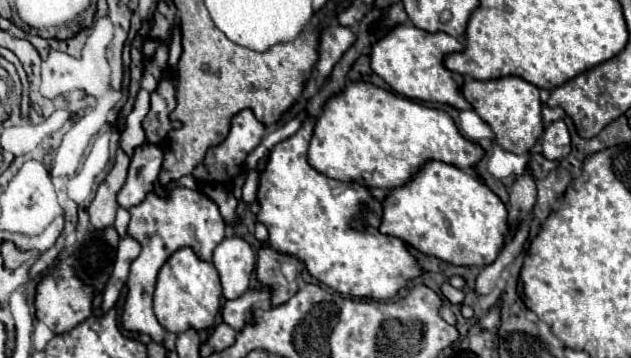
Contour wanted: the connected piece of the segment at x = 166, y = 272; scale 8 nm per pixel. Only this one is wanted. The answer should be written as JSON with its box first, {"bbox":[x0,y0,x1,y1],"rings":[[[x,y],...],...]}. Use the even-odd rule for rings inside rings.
{"bbox":[153,247,221,333],"rings":[[[191,247],[177,249],[161,267],[153,293],[153,309],[157,321],[173,333],[181,333],[189,327],[205,329],[215,323],[221,305],[221,279],[211,261],[199,259]]]}

